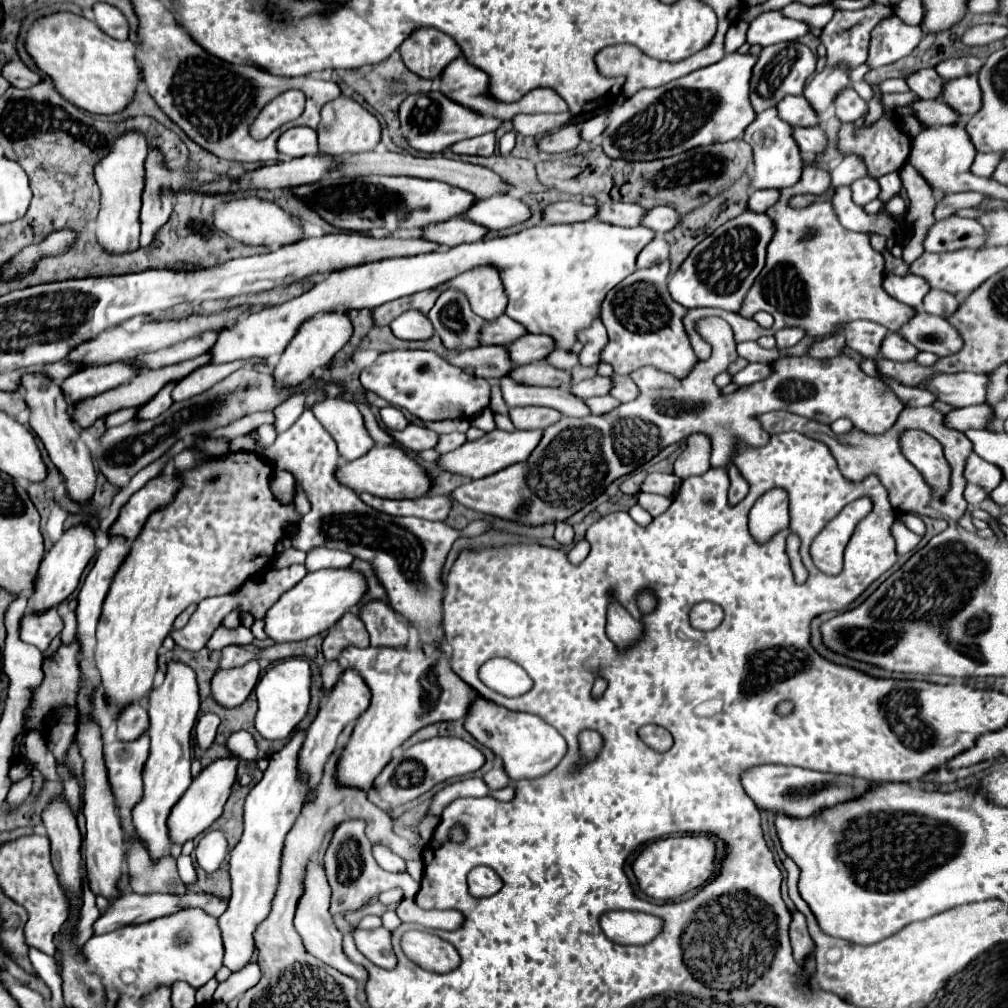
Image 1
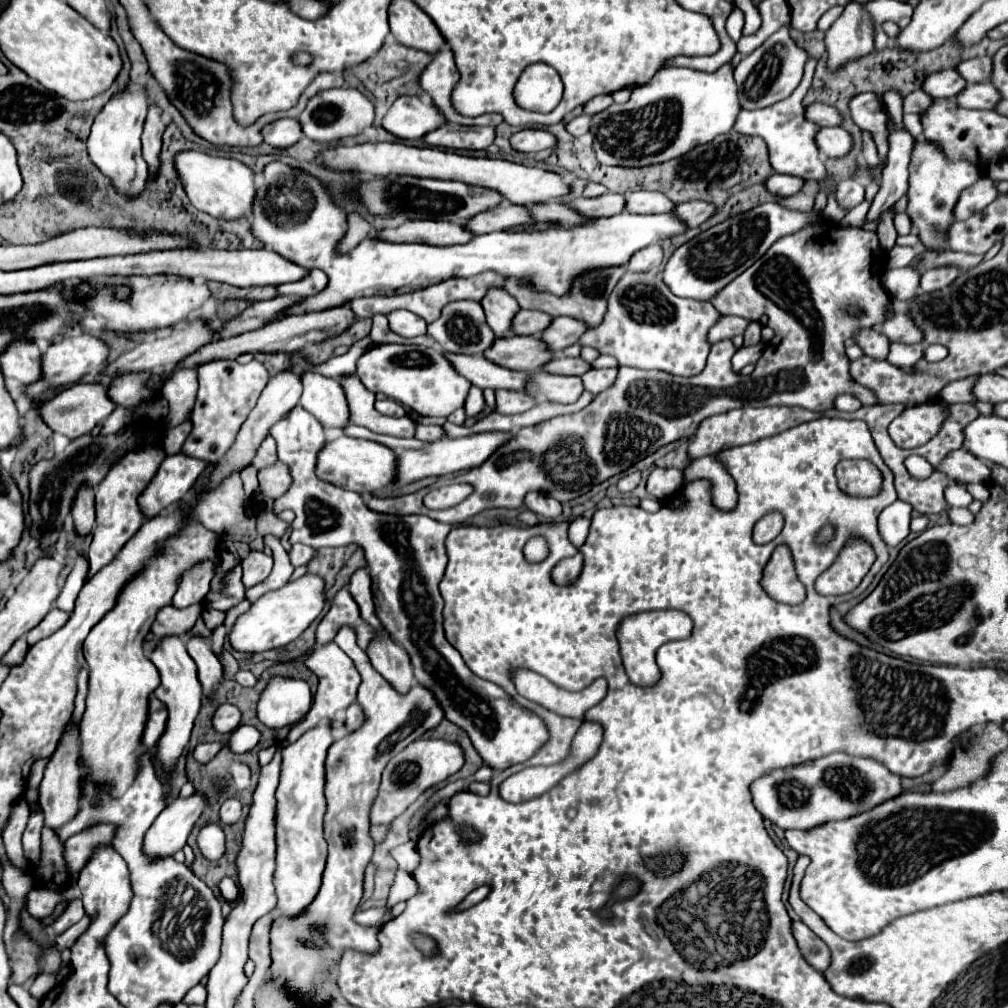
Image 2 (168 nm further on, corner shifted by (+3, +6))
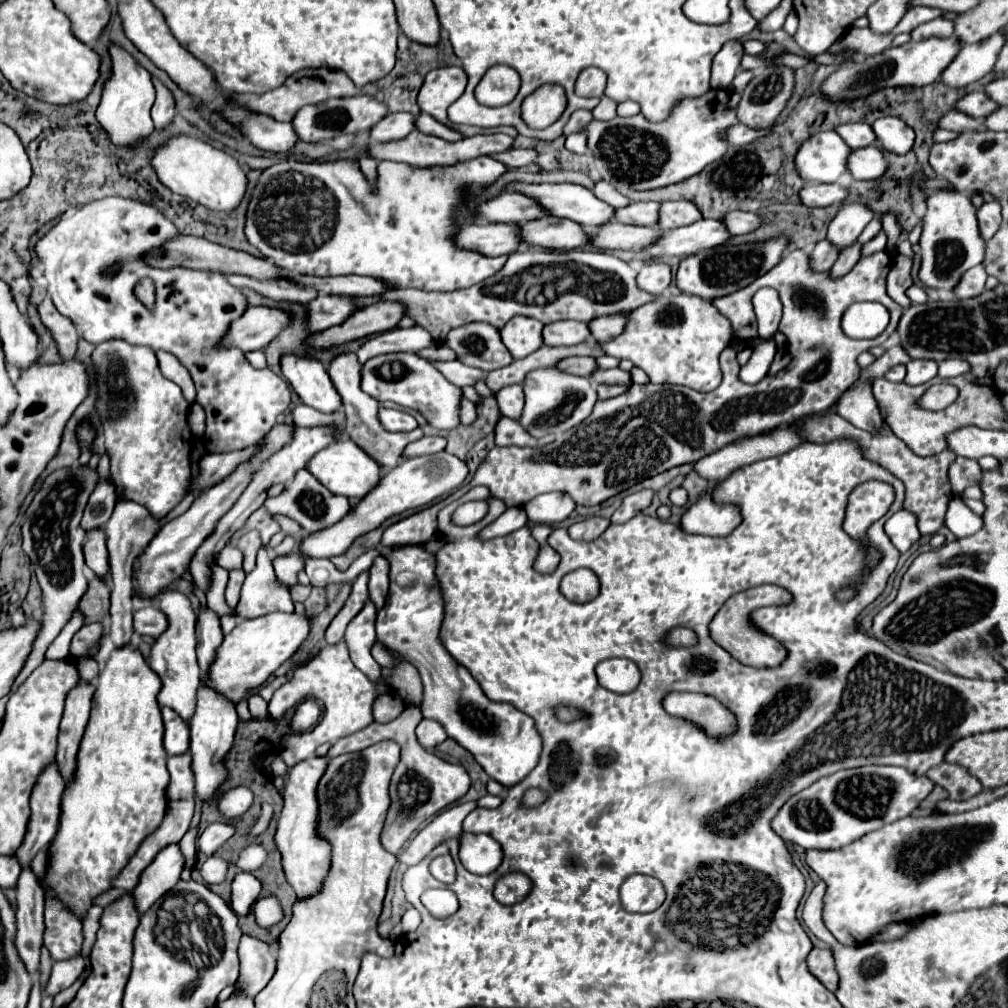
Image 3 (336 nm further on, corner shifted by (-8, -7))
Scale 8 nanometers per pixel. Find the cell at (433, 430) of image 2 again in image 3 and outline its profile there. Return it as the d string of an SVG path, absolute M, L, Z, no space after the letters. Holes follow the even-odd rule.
M424 436L412 442L412 446L408 446L402 456L410 458L410 456L420 456L420 454L436 454L444 448L446 448L446 440L442 436Z

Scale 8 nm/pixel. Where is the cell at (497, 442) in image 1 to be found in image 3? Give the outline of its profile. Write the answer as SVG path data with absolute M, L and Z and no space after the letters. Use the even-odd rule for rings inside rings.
M448 452L406 458L394 470L384 474L382 480L380 480L380 486L376 488L376 492L372 490L372 494L368 494L368 498L364 498L358 504L358 508L352 508L352 512L346 518L342 518L332 528L326 528L326 530L320 530L320 532L314 532L314 534L306 536L306 540L300 546L300 552L292 552L288 556L276 558L274 560L276 576L286 586L294 586L296 584L296 574L304 568L304 556L314 556L314 558L338 556L354 542L356 536L376 528L378 524L382 524L386 518L390 518L394 514L400 514L400 512L410 510L410 508L426 506L428 502L436 500L438 496L456 490L466 480L466 476L468 476L466 462L462 462L460 458L456 458L454 454L448 454Z

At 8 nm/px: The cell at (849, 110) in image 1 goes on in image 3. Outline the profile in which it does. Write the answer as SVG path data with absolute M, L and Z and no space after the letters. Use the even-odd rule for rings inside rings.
M896 116L878 118L872 124L876 138L880 140L882 148L894 154L906 154L912 150L914 144L914 130Z

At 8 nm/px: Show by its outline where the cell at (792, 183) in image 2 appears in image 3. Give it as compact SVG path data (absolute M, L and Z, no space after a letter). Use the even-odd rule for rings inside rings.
M806 184L800 190L800 202L804 206L830 206L846 198L846 188L838 184Z

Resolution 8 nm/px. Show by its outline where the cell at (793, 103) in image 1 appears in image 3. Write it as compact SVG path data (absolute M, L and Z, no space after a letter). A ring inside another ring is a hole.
M848 122L836 126L834 130L850 148L864 148L876 142L876 136L872 134L872 126L866 122Z

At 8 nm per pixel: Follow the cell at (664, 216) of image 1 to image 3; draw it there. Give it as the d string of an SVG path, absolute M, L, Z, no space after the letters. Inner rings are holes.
M728 212L722 222L730 234L746 234L760 224L760 216L754 212Z

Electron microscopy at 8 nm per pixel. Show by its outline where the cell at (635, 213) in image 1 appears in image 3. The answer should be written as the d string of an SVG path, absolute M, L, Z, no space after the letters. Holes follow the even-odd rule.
M680 200L680 202L662 202L660 210L658 210L658 228L660 230L670 230L676 226L688 226L696 220L700 220L700 212L698 208L688 202L688 200Z

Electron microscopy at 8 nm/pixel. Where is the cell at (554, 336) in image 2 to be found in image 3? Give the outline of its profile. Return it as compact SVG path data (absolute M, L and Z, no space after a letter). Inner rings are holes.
M616 314L616 316L602 316L602 318L596 318L588 324L588 330L590 330L590 336L596 340L596 342L608 342L612 340L616 334L620 334L620 330L624 328L624 322L626 322L626 316L628 314Z

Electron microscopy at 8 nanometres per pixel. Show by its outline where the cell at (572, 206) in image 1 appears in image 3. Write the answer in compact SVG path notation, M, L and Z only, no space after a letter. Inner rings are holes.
M634 202L626 208L618 208L614 212L614 220L620 224L634 224L634 226L654 226L658 218L660 202Z

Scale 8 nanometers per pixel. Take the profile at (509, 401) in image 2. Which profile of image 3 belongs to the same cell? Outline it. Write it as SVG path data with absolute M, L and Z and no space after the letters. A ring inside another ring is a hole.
M518 384L504 386L500 392L496 392L496 402L498 402L502 416L518 420L520 414L522 414L522 408L524 408L522 386L518 386Z

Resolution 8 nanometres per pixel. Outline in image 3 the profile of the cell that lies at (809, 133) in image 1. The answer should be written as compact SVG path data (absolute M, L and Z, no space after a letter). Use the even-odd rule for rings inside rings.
M866 146L850 152L848 170L854 176L854 180L874 180L880 178L880 174L884 174L886 162L876 146Z

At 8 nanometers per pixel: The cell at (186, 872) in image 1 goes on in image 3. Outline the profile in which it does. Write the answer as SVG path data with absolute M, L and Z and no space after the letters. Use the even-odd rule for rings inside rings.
M244 934L240 938L238 956L240 956L240 978L238 978L236 986L242 988L244 994L248 994L248 996L252 996L252 990L256 990L254 992L254 996L256 996L270 982L270 978L276 970L276 960L270 952L270 946L262 940L256 940L256 938Z

